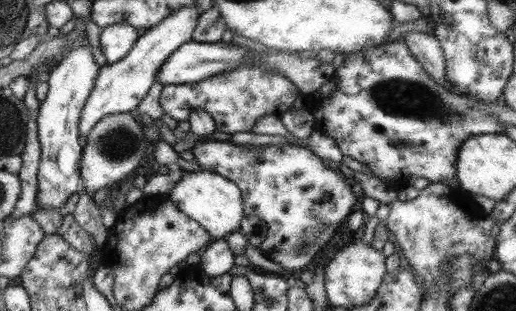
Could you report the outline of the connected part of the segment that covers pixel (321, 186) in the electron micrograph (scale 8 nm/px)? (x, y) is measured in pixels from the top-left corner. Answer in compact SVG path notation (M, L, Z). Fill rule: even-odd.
M201 140L200 142L194 143L190 148L192 152L193 159L196 164L202 168L203 171L214 172L215 174L219 174L223 178L230 180L240 191L241 193L241 202L242 202L242 211L244 216L256 216L258 220L262 220L264 222L264 226L266 226L266 232L264 234L264 238L259 244L258 248L261 251L261 254L271 262L275 264L279 264L279 266L285 271L285 276L287 275L298 275L301 271L307 268L313 260L315 260L315 256L325 248L325 244L329 244L329 240L335 236L335 232L339 230L339 226L341 226L341 222L347 219L349 214L351 214L351 208L355 208L358 205L359 199L353 195L351 191L351 187L348 185L348 181L341 173L337 173L329 167L325 168L322 160L313 154L312 151L307 149L306 147L300 145L291 145L287 142L285 143L277 143L275 145L260 145L252 147L251 145L236 145L231 143L230 141L216 141L216 140Z

